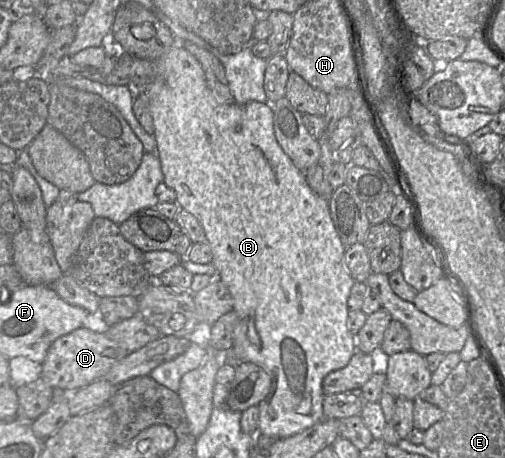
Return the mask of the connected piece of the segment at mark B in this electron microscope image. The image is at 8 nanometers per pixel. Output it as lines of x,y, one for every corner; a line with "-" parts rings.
179,43
164,56
155,60
157,76
147,85
142,85
149,96
150,112
154,124
154,137
157,144
158,157
164,175
164,183
176,193
176,203
181,209
194,215
202,225
207,241
213,252
212,264
216,268
216,279
220,279
229,289
233,300
233,309
240,321
234,332
231,359
238,362
252,362
262,367
272,378
269,394
259,404
258,434
271,438
286,438
298,434
325,419
323,413
324,393
323,379
330,372
344,368
356,349
356,337
347,327
349,313
348,298
354,284
345,264
345,247
333,224
329,200
317,195
308,185
305,172
292,162
278,143
274,132
274,114
271,104
250,101
244,104
220,103
208,88
201,63

